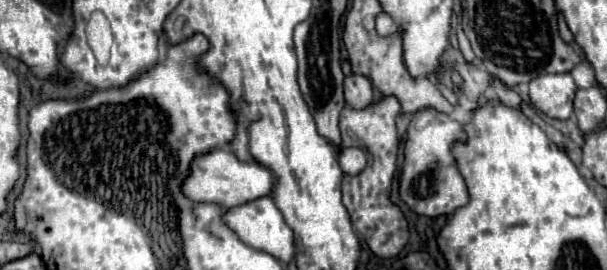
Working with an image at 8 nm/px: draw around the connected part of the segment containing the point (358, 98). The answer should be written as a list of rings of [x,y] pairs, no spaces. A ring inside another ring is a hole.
[[[362,75],[346,77],[344,93],[346,93],[346,107],[350,107],[350,109],[364,109],[374,103],[374,89],[372,89],[370,81]]]

